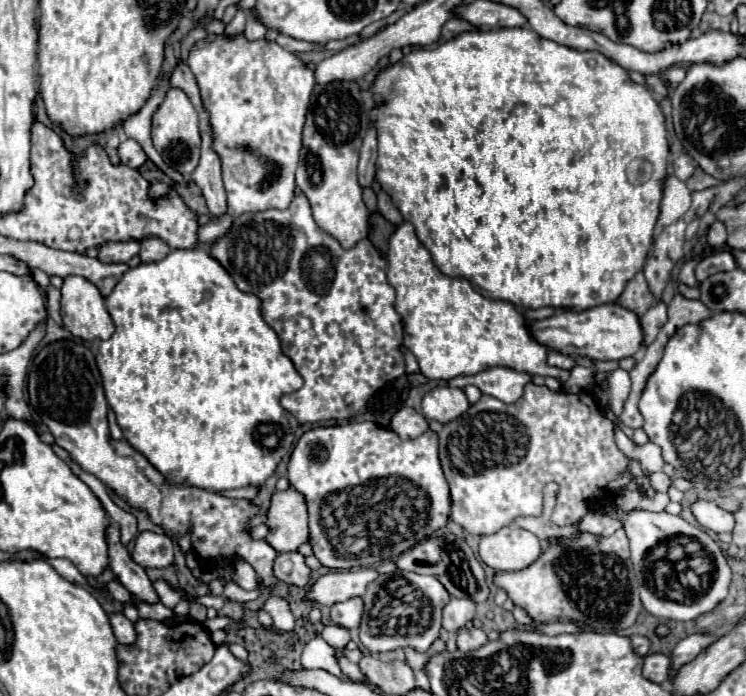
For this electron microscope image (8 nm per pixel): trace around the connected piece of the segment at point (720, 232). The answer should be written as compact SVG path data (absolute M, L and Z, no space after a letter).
M714 221L714 225L710 225L708 243L710 247L722 247L726 243L726 225L722 221Z

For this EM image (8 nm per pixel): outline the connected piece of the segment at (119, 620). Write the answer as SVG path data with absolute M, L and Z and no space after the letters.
M112 613L110 615L110 625L112 625L112 631L114 631L118 643L124 643L124 645L134 643L134 639L136 639L134 625L122 613Z

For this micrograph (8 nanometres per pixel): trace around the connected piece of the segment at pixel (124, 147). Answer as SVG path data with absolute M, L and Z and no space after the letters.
M130 137L120 143L120 147L118 147L118 157L120 157L120 161L122 161L124 165L134 167L134 169L138 169L138 167L146 161L146 155L144 155L142 147L138 145L138 141L134 141L134 139L130 139Z

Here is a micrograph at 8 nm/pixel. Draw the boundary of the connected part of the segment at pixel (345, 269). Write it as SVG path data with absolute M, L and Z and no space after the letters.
M298 193L284 211L268 209L236 217L232 229L210 247L210 255L226 267L238 289L254 293L262 301L264 321L276 331L282 351L292 359L304 381L298 391L280 399L282 407L300 423L350 419L378 387L406 373L400 351L402 325L400 315L394 311L396 291L386 281L384 257L368 239L362 239L352 249L344 249L338 239L326 235L316 225L306 195Z

